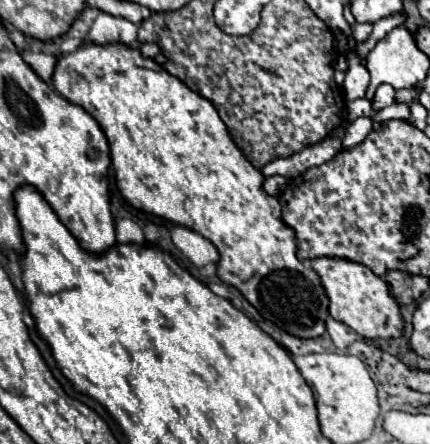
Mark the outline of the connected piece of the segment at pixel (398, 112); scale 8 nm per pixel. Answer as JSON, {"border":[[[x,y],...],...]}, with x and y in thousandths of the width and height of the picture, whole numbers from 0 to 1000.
{"border":[[[921,232],[921,236],[907,236],[907,241],[893,241],[884,245],[884,255],[870,255],[870,273],[888,277],[888,273],[907,273],[907,268],[949,268],[953,264],[953,250],[949,250],[949,236],[940,232]]]}

